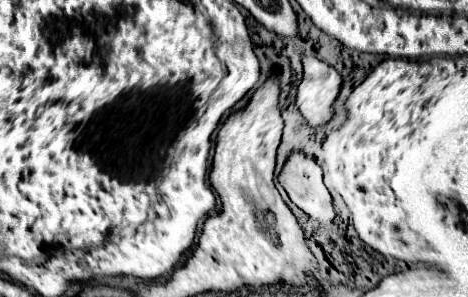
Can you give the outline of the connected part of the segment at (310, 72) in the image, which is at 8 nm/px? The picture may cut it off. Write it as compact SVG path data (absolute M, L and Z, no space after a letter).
M301 54L303 80L297 88L297 106L311 126L321 126L333 116L333 102L341 88L341 74L311 54Z

